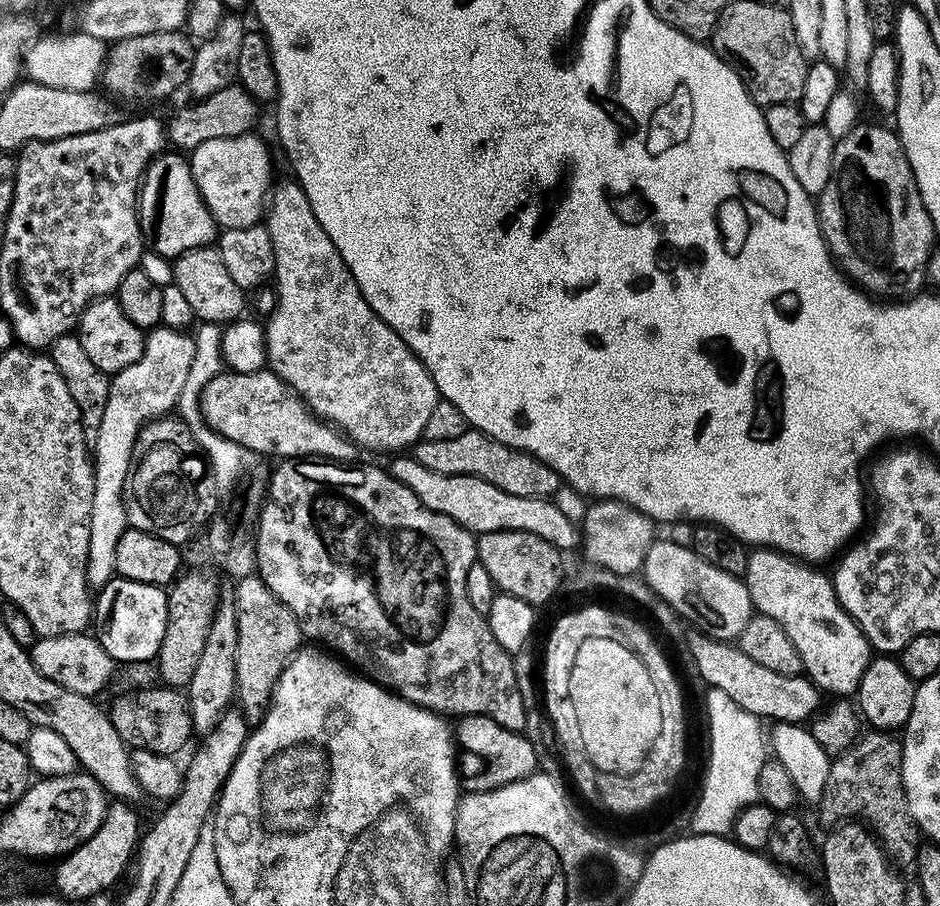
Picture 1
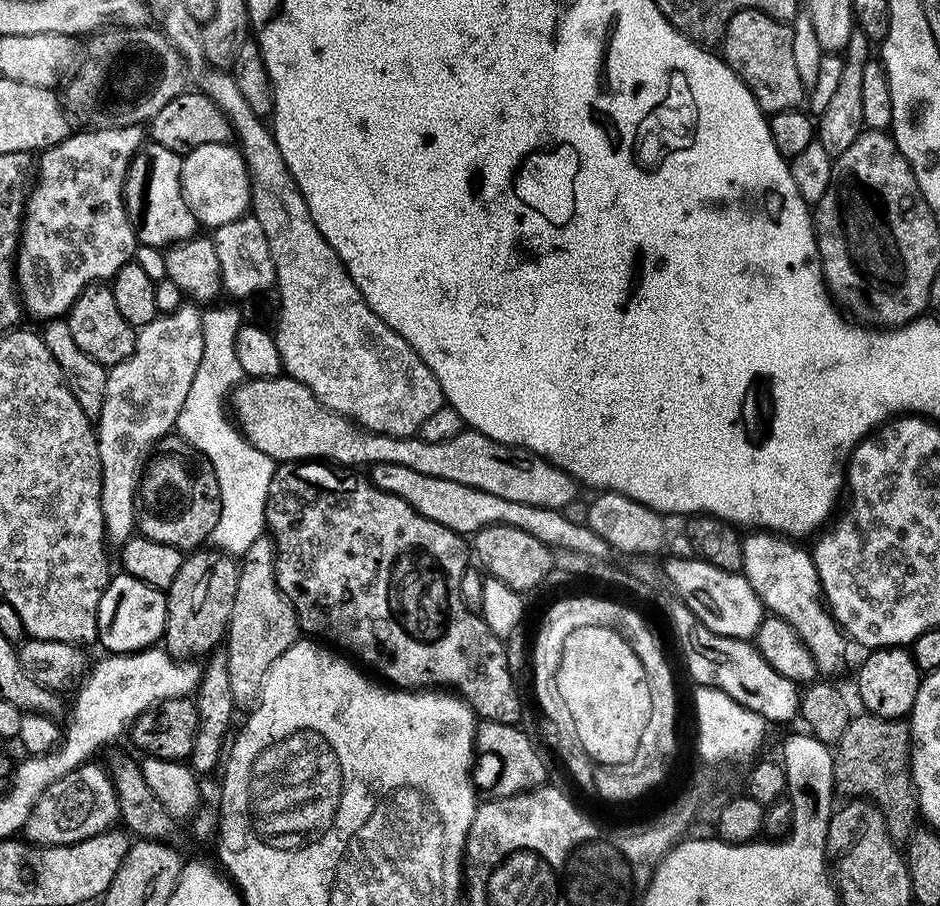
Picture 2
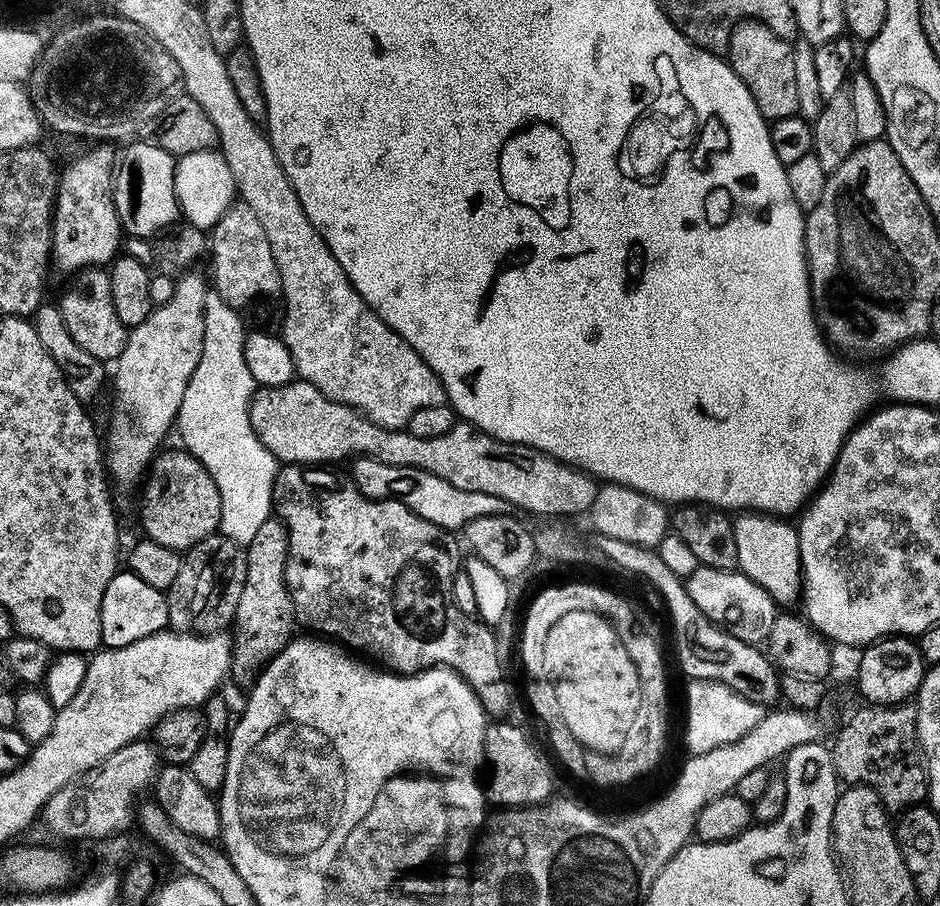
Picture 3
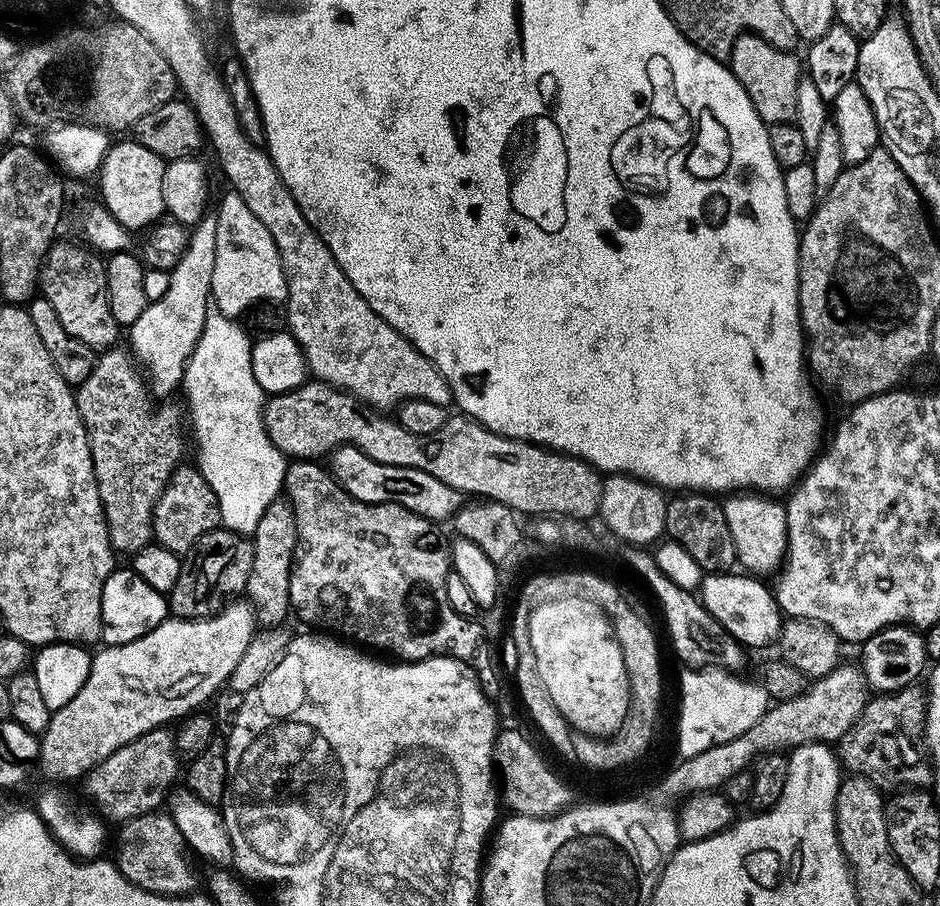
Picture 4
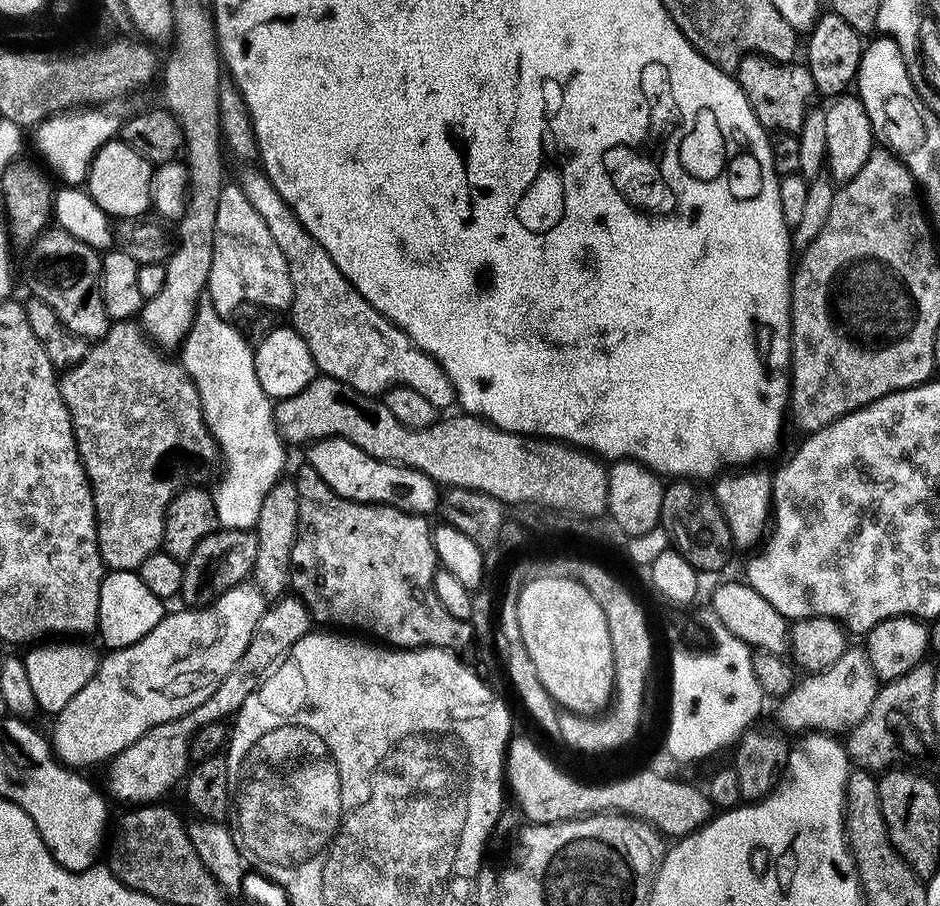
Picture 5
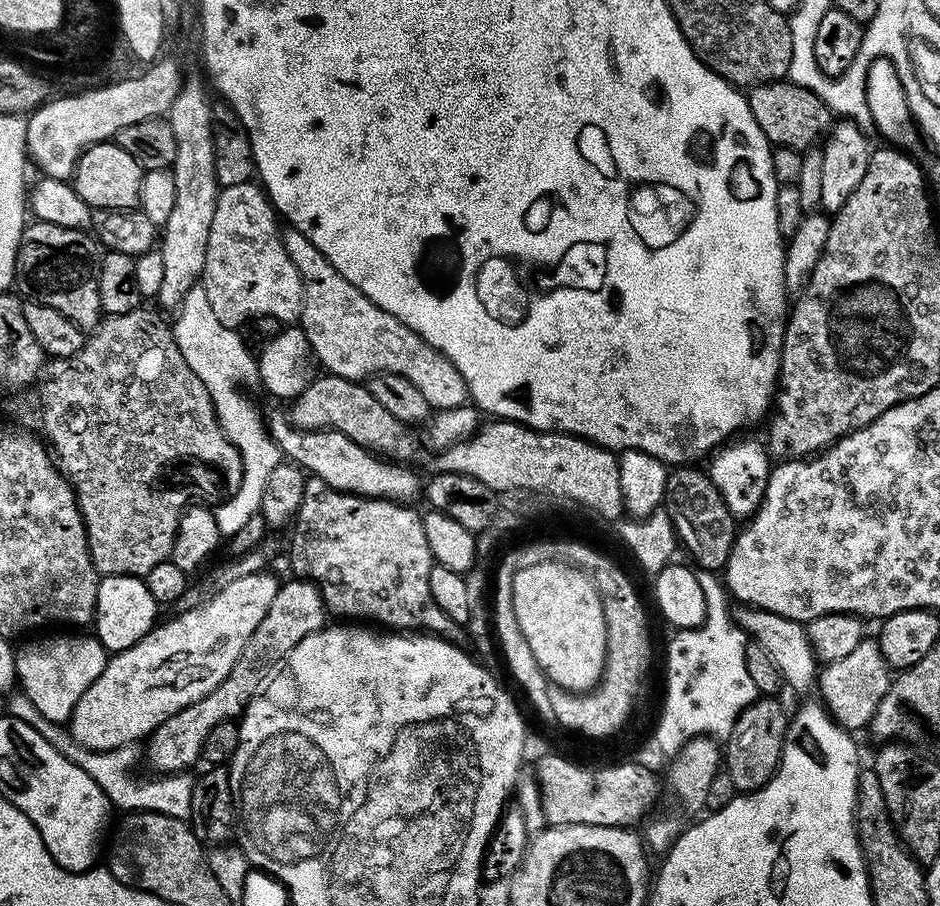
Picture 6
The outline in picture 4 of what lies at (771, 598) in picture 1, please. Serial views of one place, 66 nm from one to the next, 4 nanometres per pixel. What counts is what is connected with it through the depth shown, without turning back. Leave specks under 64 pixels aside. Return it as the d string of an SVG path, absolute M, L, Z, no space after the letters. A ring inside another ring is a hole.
M745 490L729 495L723 501L726 514L726 527L734 538L737 565L745 573L757 578L767 577L767 572L784 559L788 550L788 527L786 526L786 507L779 499L768 494L757 494ZM776 564L776 565L775 565ZM744 567L744 568L743 568Z

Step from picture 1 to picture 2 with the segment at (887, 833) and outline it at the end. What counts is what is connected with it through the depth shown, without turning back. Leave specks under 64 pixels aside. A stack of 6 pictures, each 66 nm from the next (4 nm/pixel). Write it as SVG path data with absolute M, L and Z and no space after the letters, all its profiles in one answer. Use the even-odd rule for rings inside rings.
M867 714L853 715L848 721L842 738L832 752L832 783L835 791L844 798L871 800L879 808L888 827L888 833L897 842L907 841L908 835L918 824L916 787L912 781L912 741L910 728L904 720L887 720Z

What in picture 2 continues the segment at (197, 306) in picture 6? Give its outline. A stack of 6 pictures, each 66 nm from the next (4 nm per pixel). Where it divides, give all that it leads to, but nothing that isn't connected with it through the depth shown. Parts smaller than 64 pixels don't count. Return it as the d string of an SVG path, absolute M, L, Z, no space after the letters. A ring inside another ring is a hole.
M223 304L205 307L200 313L202 362L198 362L198 371L194 374L194 382L190 382L186 402L182 402L175 431L201 457L204 455L208 459L216 475L216 488L220 491L220 517L210 537L211 547L229 554L242 554L250 550L250 542L254 542L254 538L265 535L266 502L272 476L276 473L276 464L240 433L233 417L229 415L228 403L232 390L245 379L236 349L242 312L239 307L231 308Z

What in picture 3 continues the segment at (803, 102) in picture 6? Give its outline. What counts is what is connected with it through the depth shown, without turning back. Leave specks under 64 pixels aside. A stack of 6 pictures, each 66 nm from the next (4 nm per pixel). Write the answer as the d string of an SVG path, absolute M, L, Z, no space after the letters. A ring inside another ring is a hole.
M739 20L732 27L726 59L734 74L746 86L746 90L750 90L754 106L758 106L765 120L771 122L797 115L798 89L794 79L792 44L778 38L778 34L770 30L770 26L760 20Z

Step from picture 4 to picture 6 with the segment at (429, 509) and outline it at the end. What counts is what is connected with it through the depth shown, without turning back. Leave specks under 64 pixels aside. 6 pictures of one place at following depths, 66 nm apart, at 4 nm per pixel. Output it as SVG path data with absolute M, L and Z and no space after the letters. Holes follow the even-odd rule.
M280 412L267 417L268 431L272 440L280 447L281 453L291 463L304 469L309 477L326 482L339 492L348 492L352 496L369 496L371 500L394 500L397 502L412 502L415 496L422 492L422 480L419 480L408 468L402 468L401 463L387 462L379 455L373 454L367 448L358 446L346 434L338 434L330 430L302 430L293 426L291 419Z

